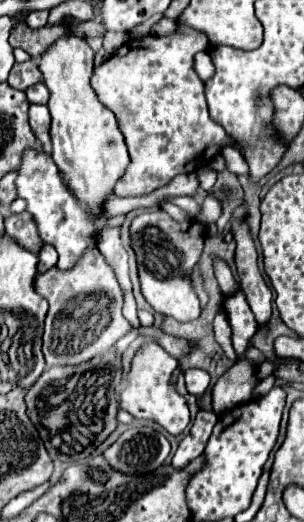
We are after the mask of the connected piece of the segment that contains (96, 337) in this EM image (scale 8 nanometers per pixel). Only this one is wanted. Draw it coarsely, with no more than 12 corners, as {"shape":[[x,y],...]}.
{"shape":[[96,246],[38,274],[46,366],[106,354],[132,330]]}

